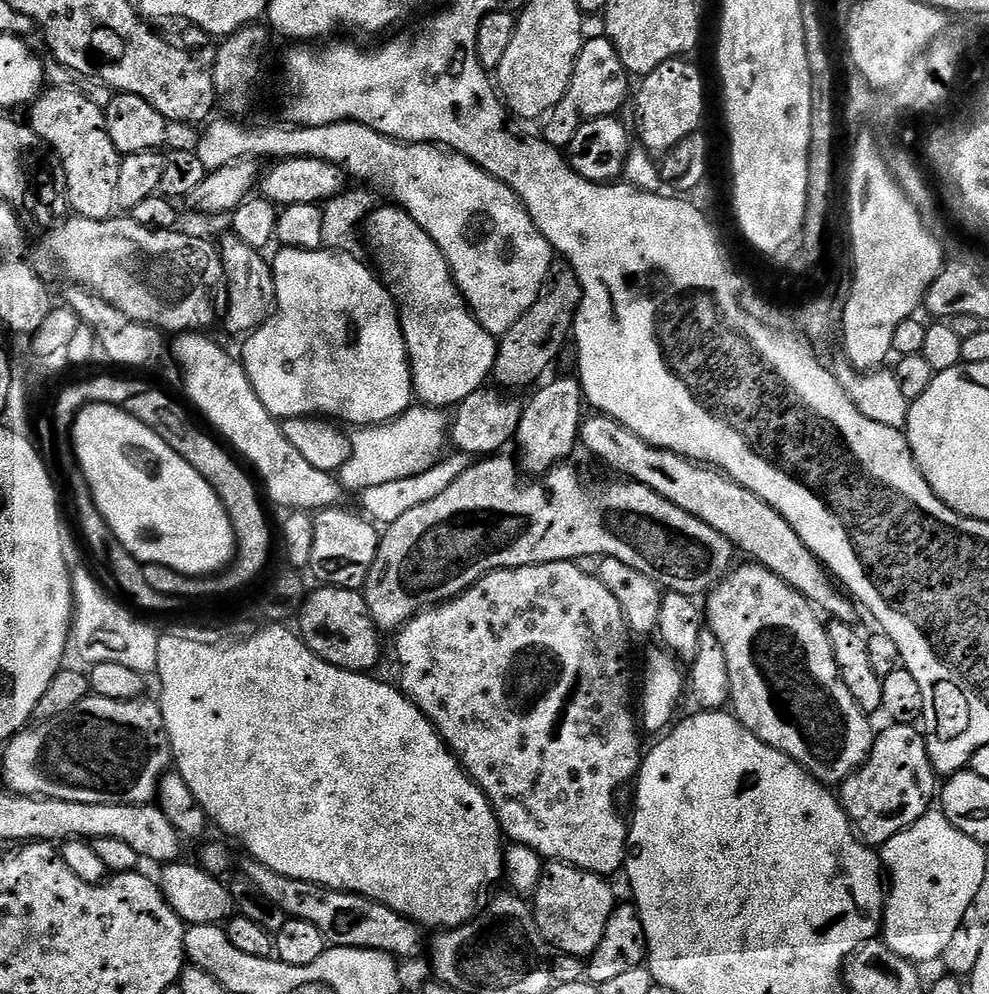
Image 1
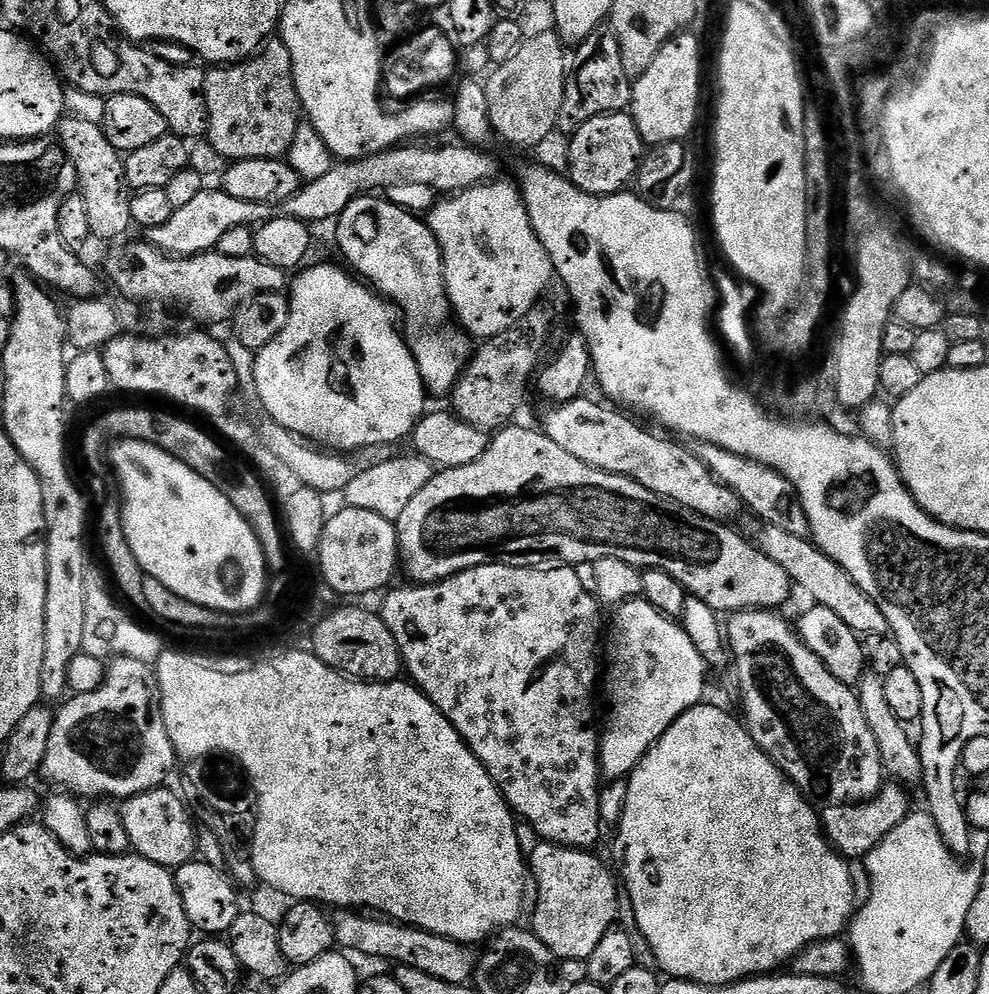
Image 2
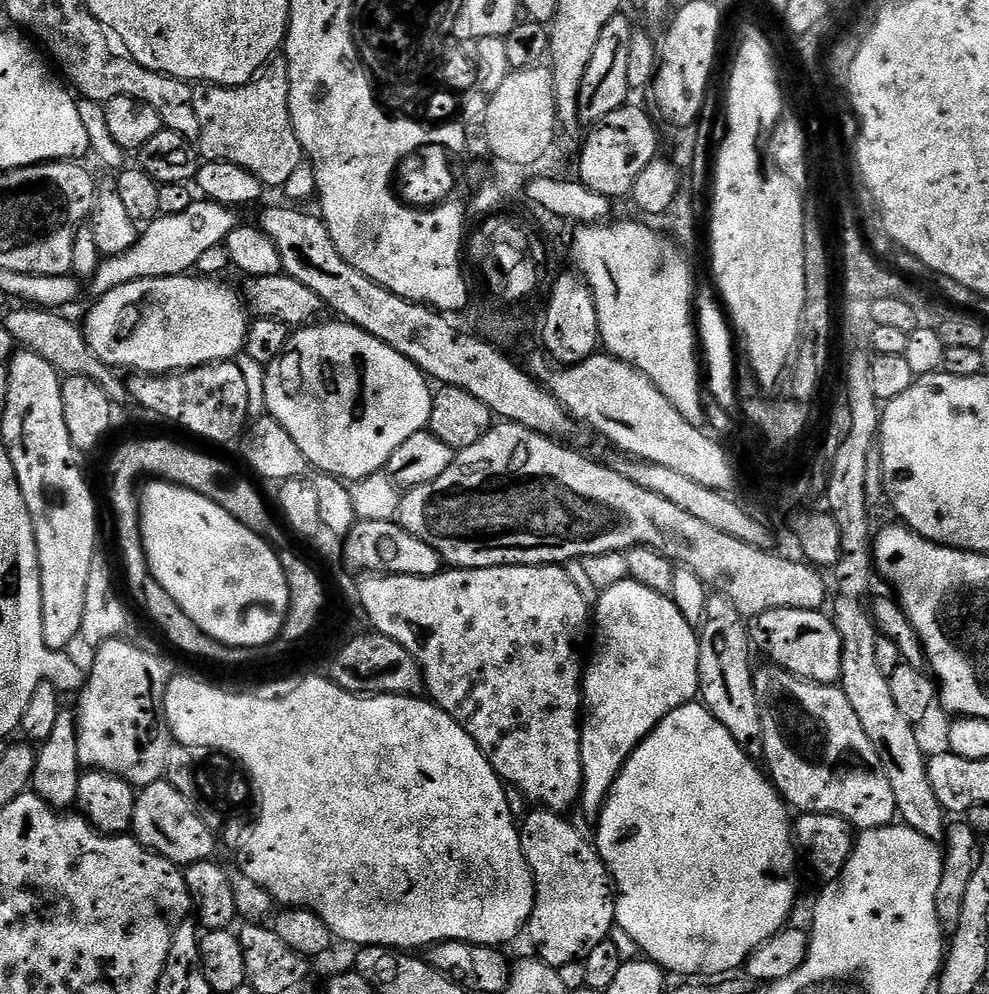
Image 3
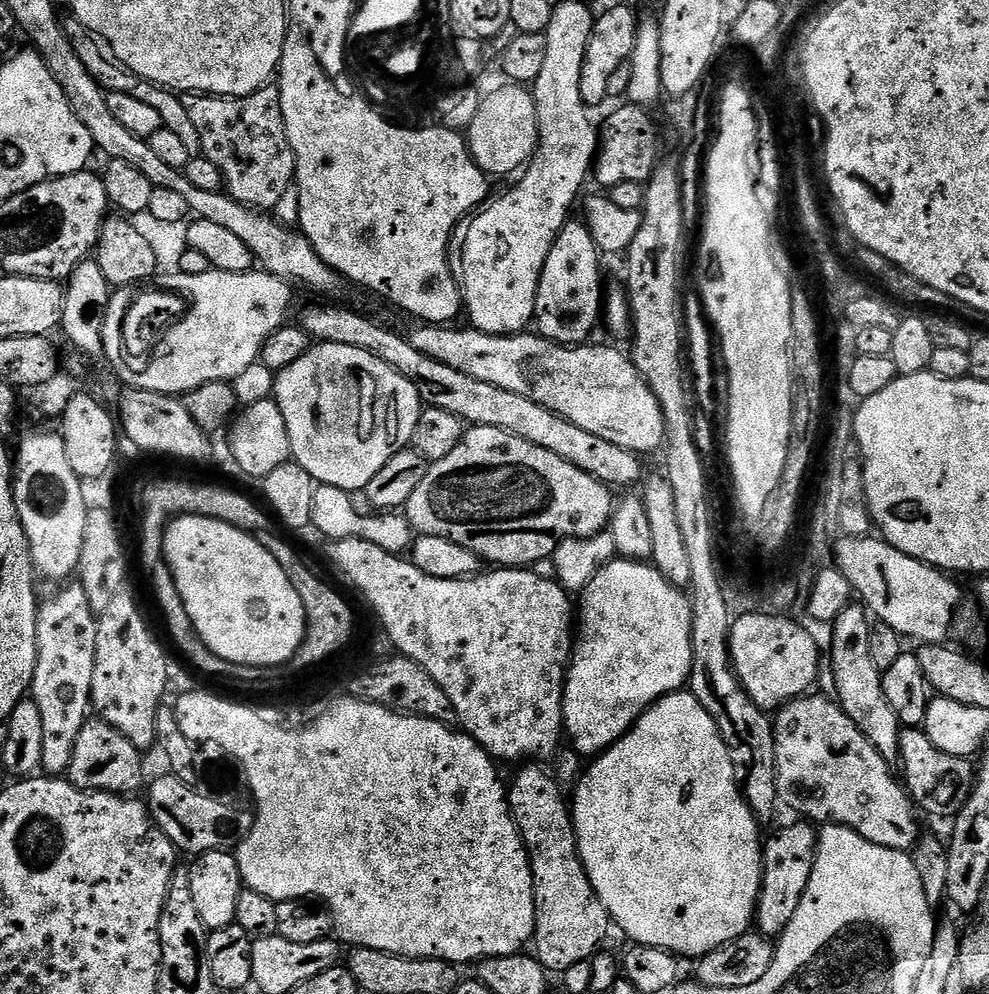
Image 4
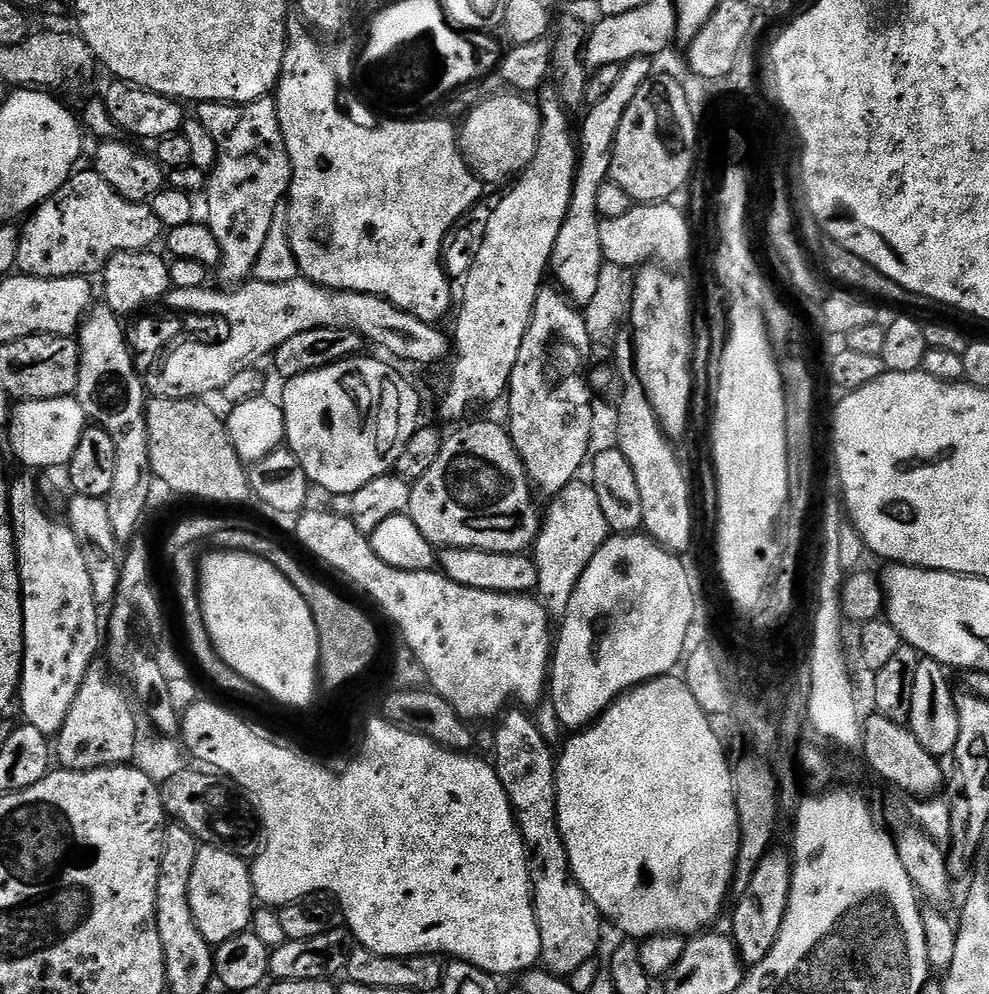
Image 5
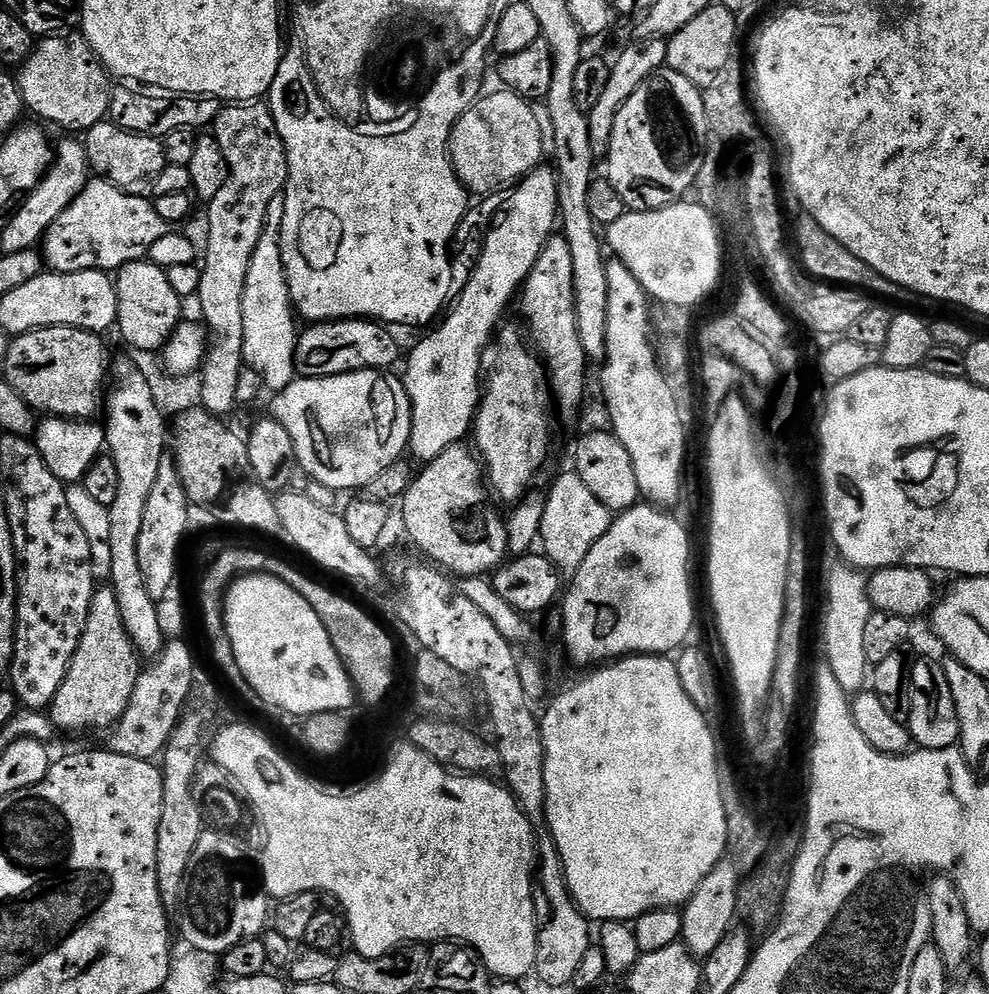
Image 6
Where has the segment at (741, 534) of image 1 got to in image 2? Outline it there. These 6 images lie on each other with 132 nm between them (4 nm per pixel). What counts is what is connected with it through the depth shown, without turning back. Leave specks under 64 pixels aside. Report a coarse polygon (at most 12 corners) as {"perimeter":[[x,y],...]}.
{"perimeter":[[607,403],[556,404],[542,430],[591,468],[732,522],[738,494]]}

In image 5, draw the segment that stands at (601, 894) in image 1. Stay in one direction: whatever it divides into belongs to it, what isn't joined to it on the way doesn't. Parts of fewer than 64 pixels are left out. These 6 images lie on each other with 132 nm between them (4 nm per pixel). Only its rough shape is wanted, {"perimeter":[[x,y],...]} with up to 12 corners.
{"perimeter":[[523,707],[494,767],[530,853],[540,964],[571,978],[602,917],[574,878],[554,749]]}

